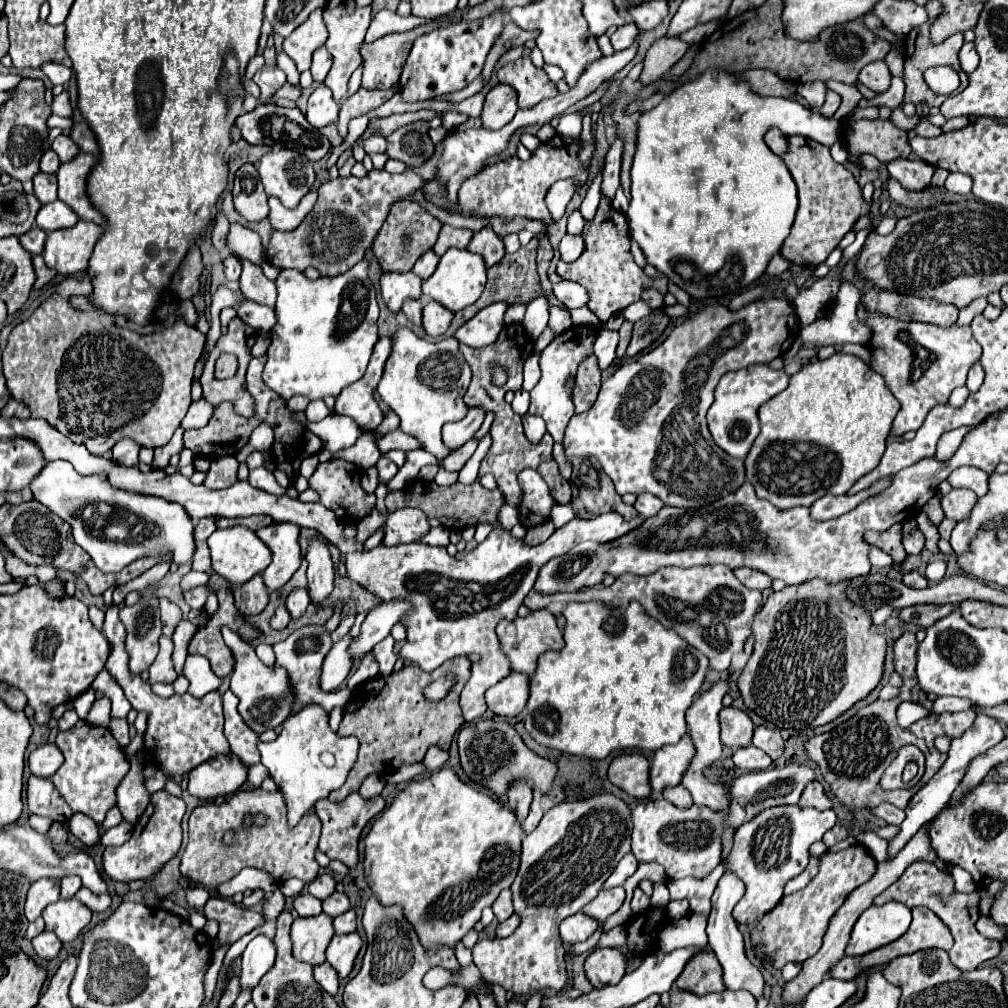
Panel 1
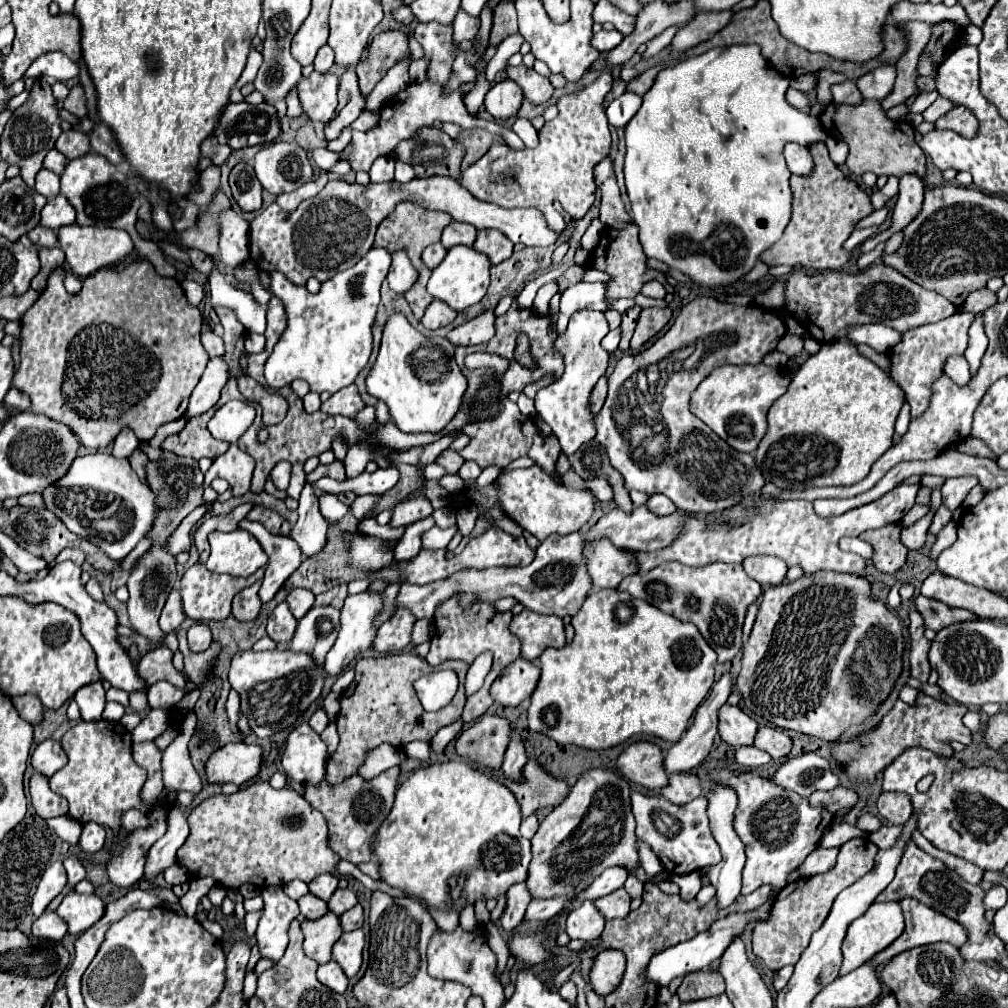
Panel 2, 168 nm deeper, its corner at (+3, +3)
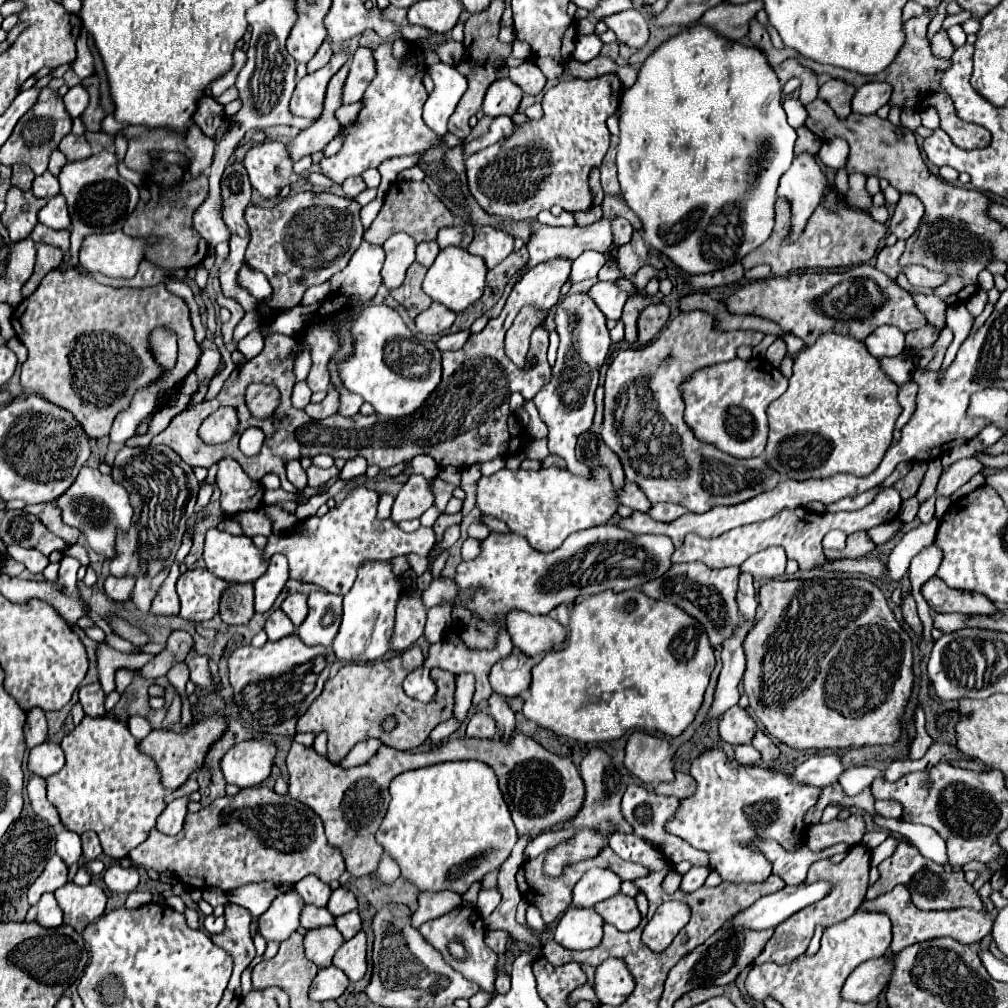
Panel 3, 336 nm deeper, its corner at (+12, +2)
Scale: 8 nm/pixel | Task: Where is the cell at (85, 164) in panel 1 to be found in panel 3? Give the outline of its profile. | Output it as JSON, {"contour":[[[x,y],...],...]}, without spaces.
{"contour":[[[102,150],[100,154],[88,156],[84,160],[68,162],[58,174],[58,182],[60,182],[60,194],[66,198],[68,210],[70,210],[70,220],[72,220],[70,254],[74,256],[86,234],[122,230],[126,218],[134,212],[140,200],[138,188],[118,174],[116,156],[110,150]]]}

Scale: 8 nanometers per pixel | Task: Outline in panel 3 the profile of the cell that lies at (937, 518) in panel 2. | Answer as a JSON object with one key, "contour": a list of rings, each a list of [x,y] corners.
{"contour":[[[936,496],[928,498],[928,500],[920,506],[920,510],[918,510],[918,518],[922,520],[922,524],[928,524],[928,522],[934,518],[934,502],[936,502]]]}

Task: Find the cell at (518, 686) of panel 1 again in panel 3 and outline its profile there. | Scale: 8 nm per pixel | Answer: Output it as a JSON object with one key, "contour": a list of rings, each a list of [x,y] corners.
{"contour":[[[514,650],[508,658],[492,666],[492,672],[490,672],[492,690],[504,698],[520,696],[530,688],[532,666],[534,666],[534,660],[530,656],[520,654],[520,650]]]}

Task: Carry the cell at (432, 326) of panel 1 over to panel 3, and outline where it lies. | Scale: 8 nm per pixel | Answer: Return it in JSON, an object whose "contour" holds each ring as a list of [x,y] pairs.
{"contour":[[[432,302],[428,310],[424,310],[416,316],[414,322],[422,334],[440,334],[452,326],[454,318],[456,318],[456,314],[452,310],[448,310],[446,306],[438,304],[438,302]]]}

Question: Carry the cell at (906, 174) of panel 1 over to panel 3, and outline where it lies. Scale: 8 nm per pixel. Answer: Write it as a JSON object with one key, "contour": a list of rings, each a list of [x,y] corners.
{"contour":[[[900,194],[894,214],[890,216],[890,222],[888,222],[888,232],[894,234],[896,238],[908,240],[918,228],[922,214],[924,214],[924,206],[914,194]]]}

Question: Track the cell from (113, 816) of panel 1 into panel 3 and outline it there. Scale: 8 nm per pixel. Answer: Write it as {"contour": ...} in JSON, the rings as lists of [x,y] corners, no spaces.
{"contour":[[[266,786],[244,788],[236,796],[216,798],[210,806],[204,806],[198,812],[188,812],[184,820],[184,828],[176,836],[160,834],[154,828],[152,834],[148,834],[148,838],[130,852],[130,858],[136,866],[152,868],[156,872],[172,870],[180,878],[180,882],[190,888],[204,890],[204,888],[216,886],[216,888],[222,888],[224,892],[236,890],[250,882],[264,882],[264,880],[276,882],[276,884],[282,884],[282,882],[296,884],[308,874],[314,874],[322,882],[328,884],[332,880],[338,880],[342,872],[346,870],[342,868],[340,850],[332,848],[326,842],[322,820],[314,814],[314,810],[290,798],[288,794],[286,796],[276,794],[274,790]]]}

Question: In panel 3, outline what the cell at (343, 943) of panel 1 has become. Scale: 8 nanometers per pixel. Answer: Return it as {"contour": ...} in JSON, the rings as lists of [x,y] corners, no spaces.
{"contour":[[[358,932],[354,938],[346,940],[334,954],[332,964],[338,966],[352,982],[360,980],[366,974],[366,934]]]}

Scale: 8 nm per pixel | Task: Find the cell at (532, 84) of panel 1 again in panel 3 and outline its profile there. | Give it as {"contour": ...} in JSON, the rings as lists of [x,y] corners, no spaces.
{"contour":[[[524,62],[520,64],[518,68],[510,68],[510,74],[508,78],[522,88],[524,94],[530,94],[530,96],[536,96],[542,92],[544,84],[546,84],[546,78],[544,74],[540,72],[540,68],[534,64],[534,62]]]}

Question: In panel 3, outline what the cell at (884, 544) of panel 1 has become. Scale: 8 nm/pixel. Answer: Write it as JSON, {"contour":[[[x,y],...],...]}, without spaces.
{"contour":[[[854,532],[848,536],[846,548],[844,550],[826,550],[826,556],[830,560],[838,560],[838,558],[864,558],[868,554],[872,554],[876,550],[876,544],[872,542],[872,538],[868,536],[868,532]]]}

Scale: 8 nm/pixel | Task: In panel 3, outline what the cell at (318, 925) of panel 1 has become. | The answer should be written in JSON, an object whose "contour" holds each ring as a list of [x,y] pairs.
{"contour":[[[320,926],[320,928],[304,934],[306,956],[318,968],[326,968],[328,964],[332,964],[332,956],[340,948],[342,942],[344,942],[344,938],[334,926]]]}

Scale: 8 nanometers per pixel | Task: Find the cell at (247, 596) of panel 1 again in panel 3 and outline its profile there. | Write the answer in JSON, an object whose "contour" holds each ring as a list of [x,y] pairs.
{"contour":[[[232,584],[220,600],[220,618],[226,624],[248,624],[254,616],[252,584]]]}

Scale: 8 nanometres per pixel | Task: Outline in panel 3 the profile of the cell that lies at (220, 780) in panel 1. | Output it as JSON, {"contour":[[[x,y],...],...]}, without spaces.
{"contour":[[[246,740],[234,744],[220,760],[220,770],[228,784],[250,788],[268,778],[276,746],[270,740]]]}

